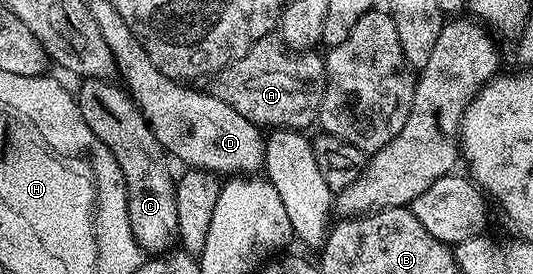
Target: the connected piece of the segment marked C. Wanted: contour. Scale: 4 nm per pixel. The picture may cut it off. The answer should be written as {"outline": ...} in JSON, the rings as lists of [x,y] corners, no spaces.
{"outline":[[[88,78],[81,83],[82,87],[76,90],[80,116],[84,116],[84,124],[92,128],[96,140],[104,144],[112,152],[120,172],[124,176],[126,185],[126,207],[128,208],[128,224],[132,230],[132,236],[137,240],[138,246],[150,256],[158,256],[163,252],[169,251],[178,240],[178,225],[176,224],[176,185],[175,175],[170,175],[171,163],[168,161],[166,150],[156,140],[152,128],[146,122],[133,99],[119,86],[113,86],[115,83],[101,78]]]}

